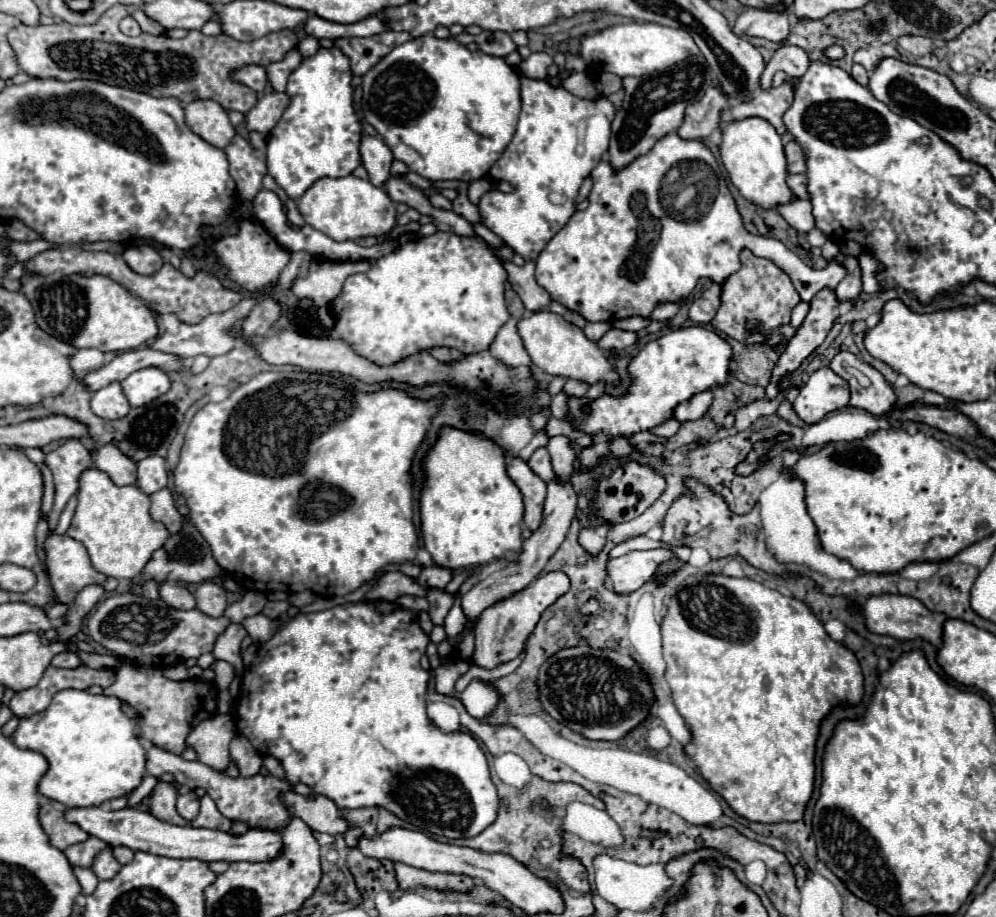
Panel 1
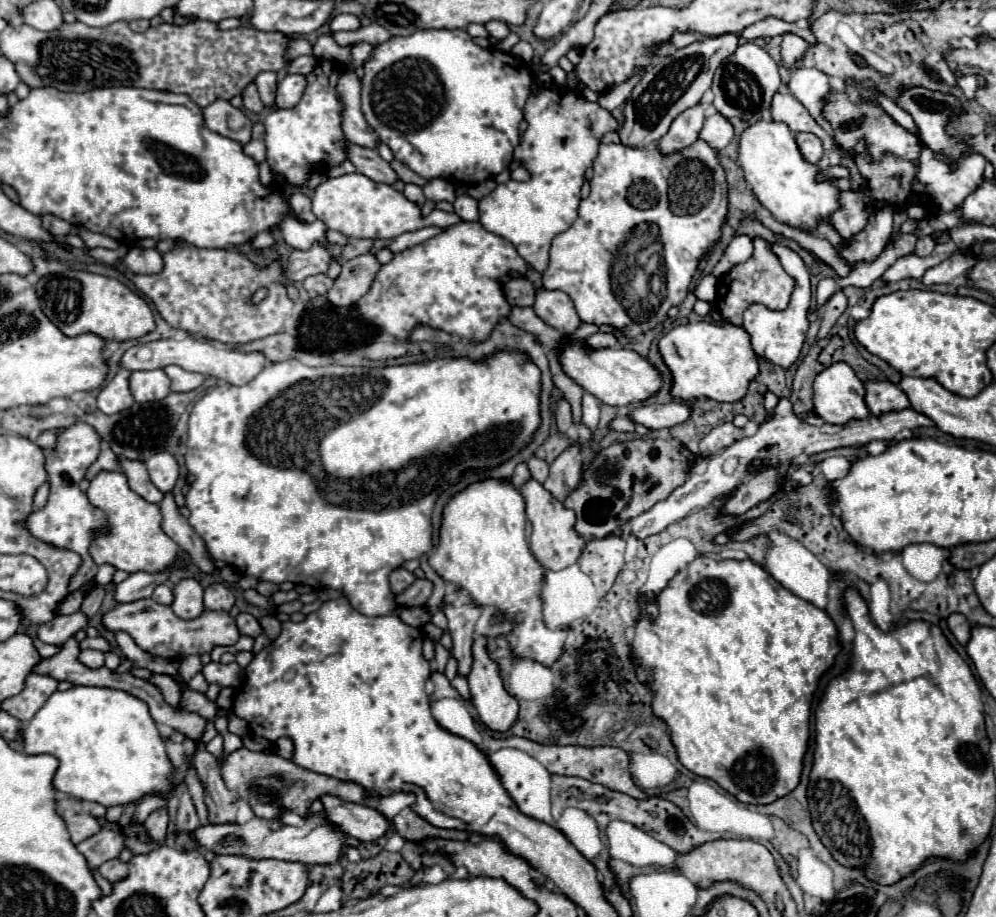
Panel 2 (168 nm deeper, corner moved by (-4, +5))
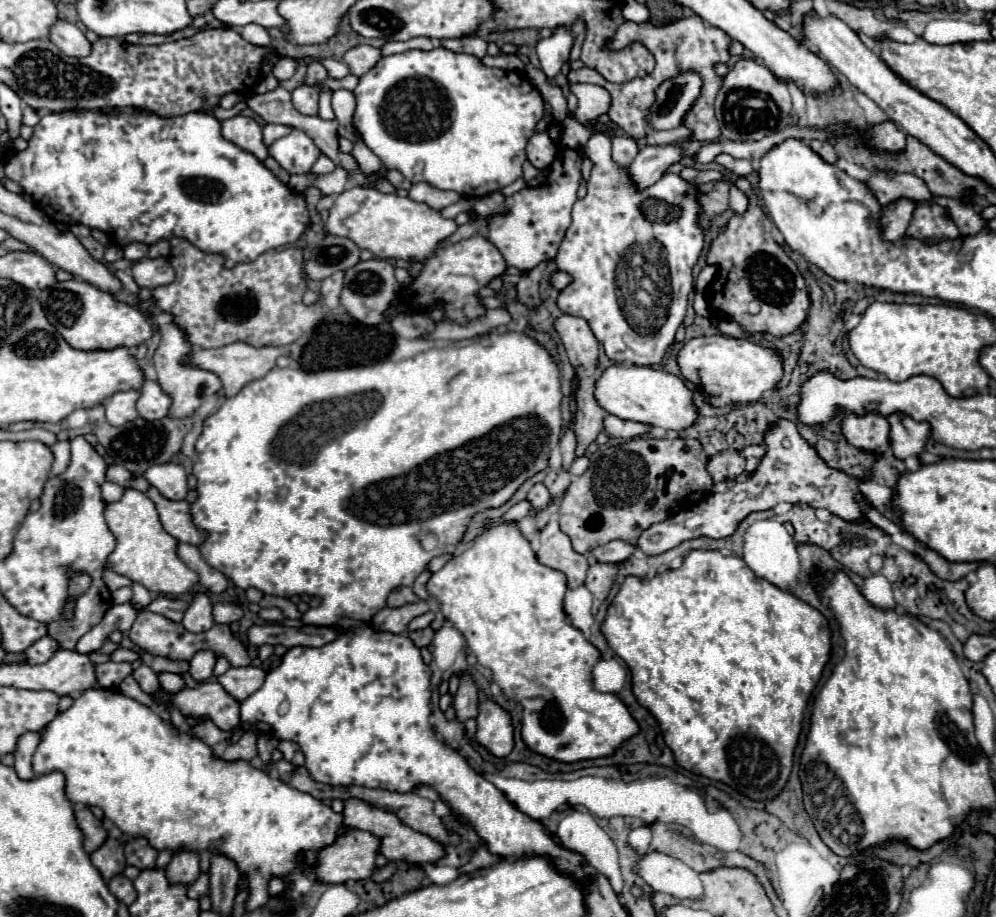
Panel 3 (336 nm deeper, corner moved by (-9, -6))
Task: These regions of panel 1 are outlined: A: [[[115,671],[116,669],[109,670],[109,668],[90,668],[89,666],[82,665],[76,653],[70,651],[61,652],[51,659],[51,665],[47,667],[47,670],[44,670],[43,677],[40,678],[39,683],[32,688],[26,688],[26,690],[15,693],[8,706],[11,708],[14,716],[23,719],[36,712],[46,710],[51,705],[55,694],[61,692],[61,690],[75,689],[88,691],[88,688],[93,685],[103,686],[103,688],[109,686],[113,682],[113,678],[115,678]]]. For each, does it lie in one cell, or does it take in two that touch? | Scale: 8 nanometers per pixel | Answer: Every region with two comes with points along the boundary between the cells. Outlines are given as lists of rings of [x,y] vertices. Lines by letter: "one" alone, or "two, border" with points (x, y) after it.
A: two, border (51, 665), (56, 667), (81, 665)

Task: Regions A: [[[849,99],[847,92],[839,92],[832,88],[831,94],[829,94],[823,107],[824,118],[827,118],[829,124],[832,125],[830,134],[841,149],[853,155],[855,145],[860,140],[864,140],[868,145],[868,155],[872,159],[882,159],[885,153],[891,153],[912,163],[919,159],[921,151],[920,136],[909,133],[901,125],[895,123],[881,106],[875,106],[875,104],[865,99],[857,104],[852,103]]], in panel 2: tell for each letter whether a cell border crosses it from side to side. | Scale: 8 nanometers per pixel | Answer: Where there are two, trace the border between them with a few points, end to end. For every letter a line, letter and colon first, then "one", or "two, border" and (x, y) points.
A: one

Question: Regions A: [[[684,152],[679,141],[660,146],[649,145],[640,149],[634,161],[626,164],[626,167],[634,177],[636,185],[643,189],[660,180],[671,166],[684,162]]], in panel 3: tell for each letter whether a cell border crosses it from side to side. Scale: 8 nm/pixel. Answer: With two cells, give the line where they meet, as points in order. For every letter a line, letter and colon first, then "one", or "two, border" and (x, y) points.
A: one

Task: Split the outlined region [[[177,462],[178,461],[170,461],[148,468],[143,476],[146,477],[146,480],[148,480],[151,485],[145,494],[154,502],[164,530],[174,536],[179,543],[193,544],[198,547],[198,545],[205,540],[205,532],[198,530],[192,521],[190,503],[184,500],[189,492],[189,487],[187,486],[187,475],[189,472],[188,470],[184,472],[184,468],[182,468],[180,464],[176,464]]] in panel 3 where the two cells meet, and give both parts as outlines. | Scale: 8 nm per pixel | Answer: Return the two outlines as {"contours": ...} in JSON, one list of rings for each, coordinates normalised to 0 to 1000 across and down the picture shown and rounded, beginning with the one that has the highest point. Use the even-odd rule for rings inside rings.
{"contours":[[[[171,503],[165,506],[157,506],[149,510],[145,516],[145,520],[149,526],[159,533],[159,537],[169,543],[169,545],[183,546],[190,537],[188,530],[189,513],[185,515],[185,510],[179,503]]],[[[153,529],[149,531],[146,539],[155,547],[165,578],[175,585],[180,592],[199,597],[206,589],[206,580],[199,578],[193,568],[191,549],[186,545],[169,545]]]]}

